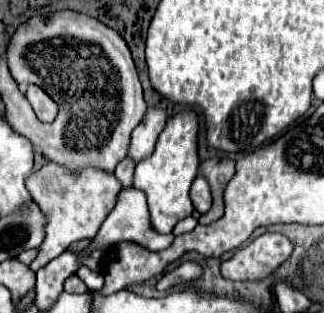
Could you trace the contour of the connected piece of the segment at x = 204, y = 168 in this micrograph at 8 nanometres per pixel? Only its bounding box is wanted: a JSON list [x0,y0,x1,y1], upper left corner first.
[201,158,235,224]

